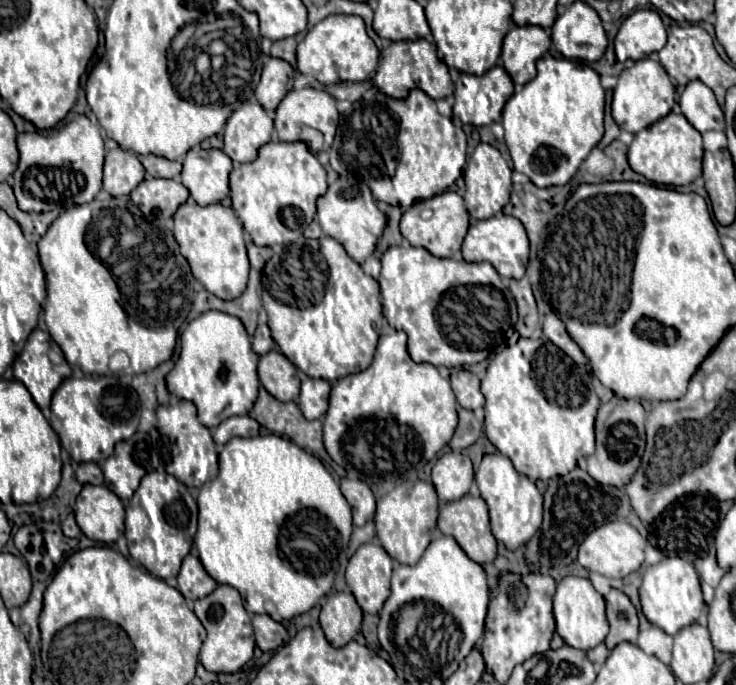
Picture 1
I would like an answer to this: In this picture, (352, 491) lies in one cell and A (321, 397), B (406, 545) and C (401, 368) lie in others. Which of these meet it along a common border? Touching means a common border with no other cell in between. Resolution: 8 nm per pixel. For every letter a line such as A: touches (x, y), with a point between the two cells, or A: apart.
A: apart
B: touches (375, 509)
C: touches (363, 482)

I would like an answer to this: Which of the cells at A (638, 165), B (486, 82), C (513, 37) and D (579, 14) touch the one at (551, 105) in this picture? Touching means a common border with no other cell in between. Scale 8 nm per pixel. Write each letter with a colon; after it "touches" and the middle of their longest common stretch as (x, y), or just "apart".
A: apart
B: touches (504, 104)
C: touches (536, 70)
D: touches (581, 61)

